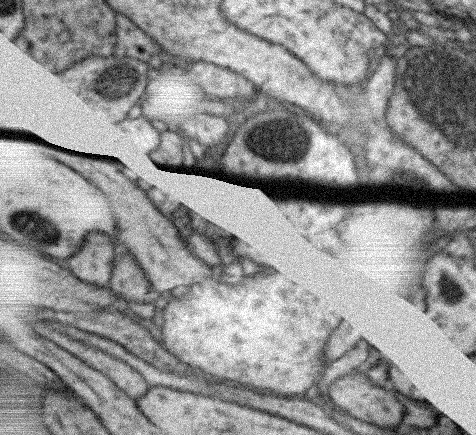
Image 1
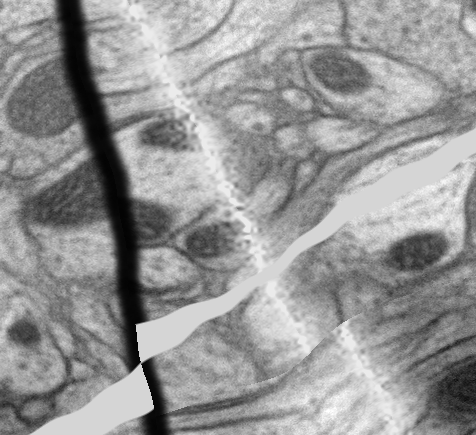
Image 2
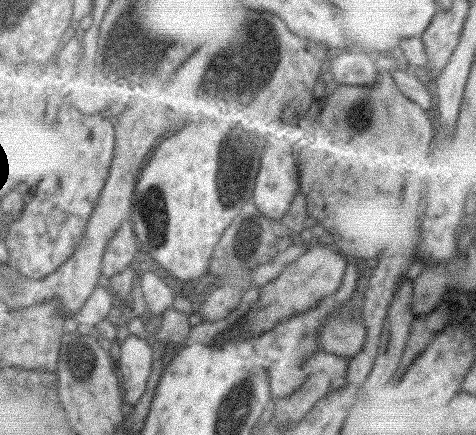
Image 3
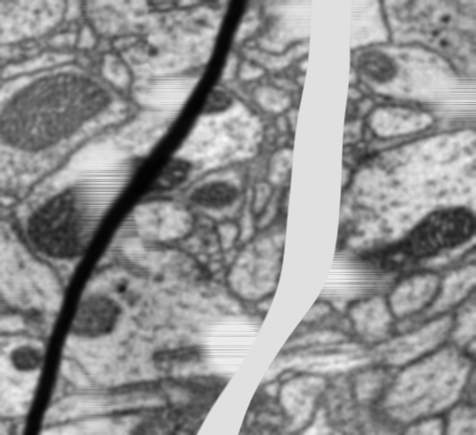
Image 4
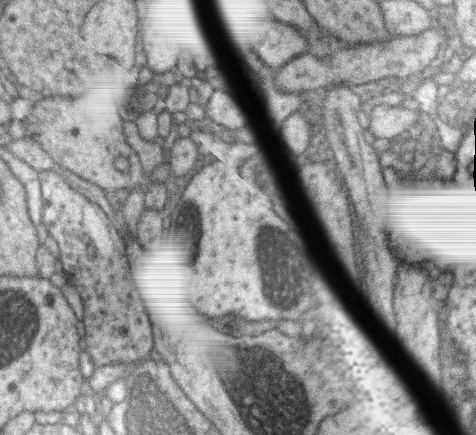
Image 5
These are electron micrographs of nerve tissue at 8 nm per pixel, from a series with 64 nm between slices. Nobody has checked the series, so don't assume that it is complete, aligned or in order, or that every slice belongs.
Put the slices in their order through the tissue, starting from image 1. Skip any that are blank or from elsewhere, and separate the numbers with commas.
1, 2, 3, 4, 5

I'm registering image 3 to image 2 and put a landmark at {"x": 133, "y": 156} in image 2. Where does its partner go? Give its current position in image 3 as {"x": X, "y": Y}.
{"x": 176, "y": 174}

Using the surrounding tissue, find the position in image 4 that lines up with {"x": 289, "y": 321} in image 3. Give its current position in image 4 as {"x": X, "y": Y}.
{"x": 353, "y": 251}

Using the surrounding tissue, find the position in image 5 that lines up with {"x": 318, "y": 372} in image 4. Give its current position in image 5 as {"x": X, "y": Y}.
{"x": 360, "y": 109}

